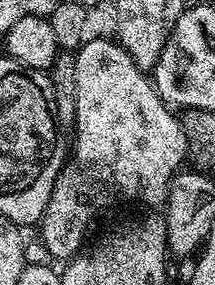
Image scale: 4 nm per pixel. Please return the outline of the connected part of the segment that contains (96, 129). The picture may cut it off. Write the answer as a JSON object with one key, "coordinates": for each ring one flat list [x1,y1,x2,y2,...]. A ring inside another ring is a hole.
{"coordinates":[[93,37,84,40,75,53,75,150,70,150,70,160,59,170,43,220,37,226,49,255,59,263,70,261,84,248,91,220,118,197,162,206,171,178,187,157,182,120,171,114,172,106,161,99,154,80,139,69,118,40]]}

